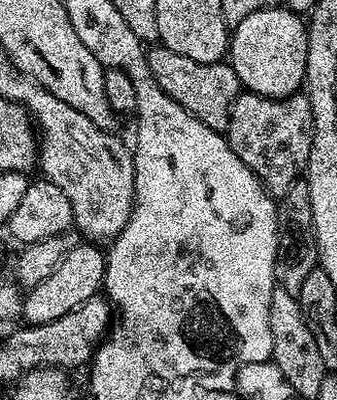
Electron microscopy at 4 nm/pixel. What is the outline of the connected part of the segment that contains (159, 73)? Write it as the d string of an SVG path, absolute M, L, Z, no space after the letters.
M154 47L147 51L146 61L148 70L152 70L152 78L156 78L160 90L164 90L168 98L180 102L180 106L184 106L188 114L200 118L204 126L225 134L230 125L232 106L236 102L238 93L243 91L243 86L229 63L192 62L192 58L184 58L167 48Z

